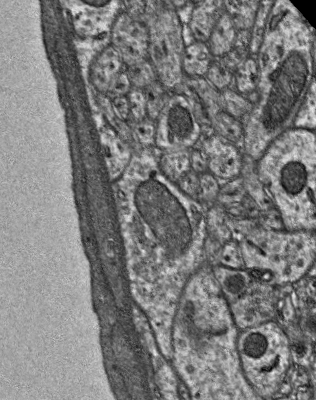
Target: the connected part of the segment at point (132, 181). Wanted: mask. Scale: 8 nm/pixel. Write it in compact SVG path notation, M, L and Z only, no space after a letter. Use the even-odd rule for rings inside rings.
M136 143L133 148L134 152L122 176L110 185L123 246L125 273L130 296L147 316L160 353L171 362L173 324L184 286L193 273L208 264L204 242L209 235L206 223L206 210L209 205L186 195L176 183L164 175L159 166L161 152L155 147L144 147Z

